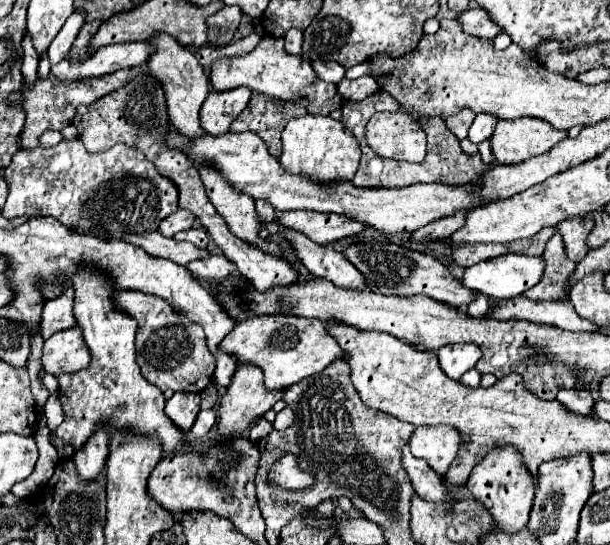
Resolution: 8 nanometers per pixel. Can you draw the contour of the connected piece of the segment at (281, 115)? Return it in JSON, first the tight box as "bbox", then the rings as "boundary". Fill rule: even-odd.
{"bbox":[231,95,305,157],"boundary":[[[253,95],[247,109],[233,121],[231,131],[253,131],[265,143],[273,157],[281,155],[281,131],[285,129],[289,117],[303,115],[305,109],[295,103],[283,103],[273,97]]]}

